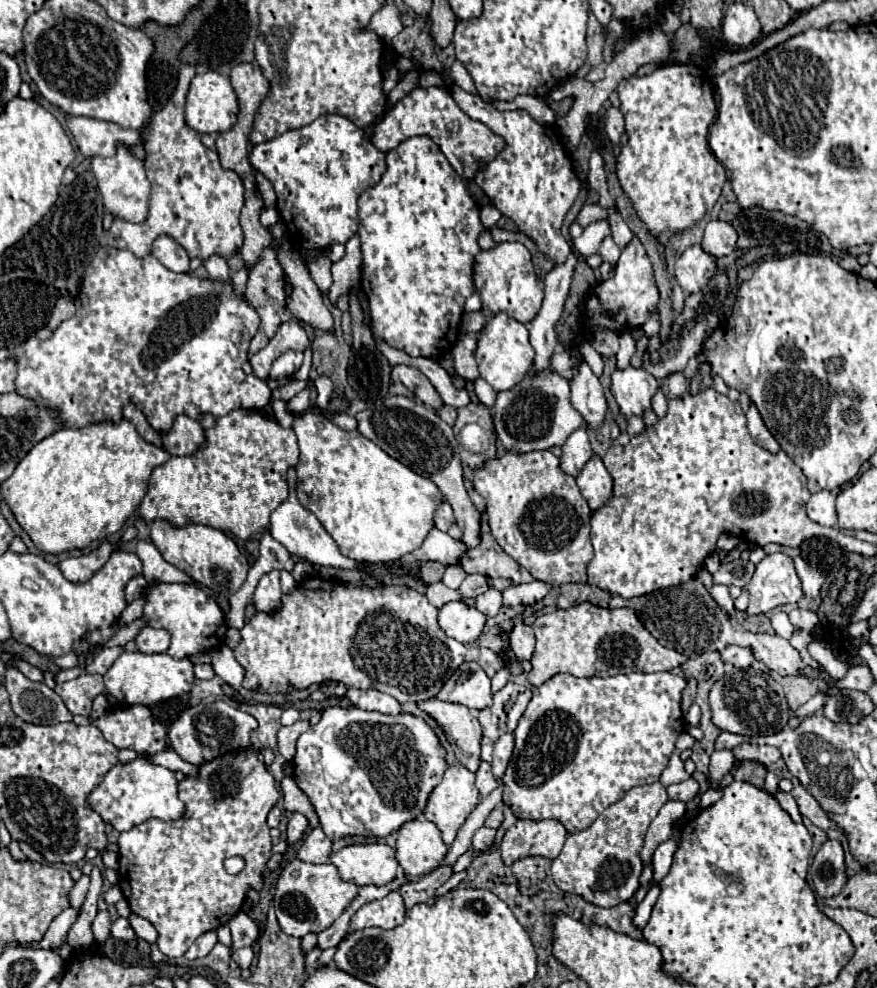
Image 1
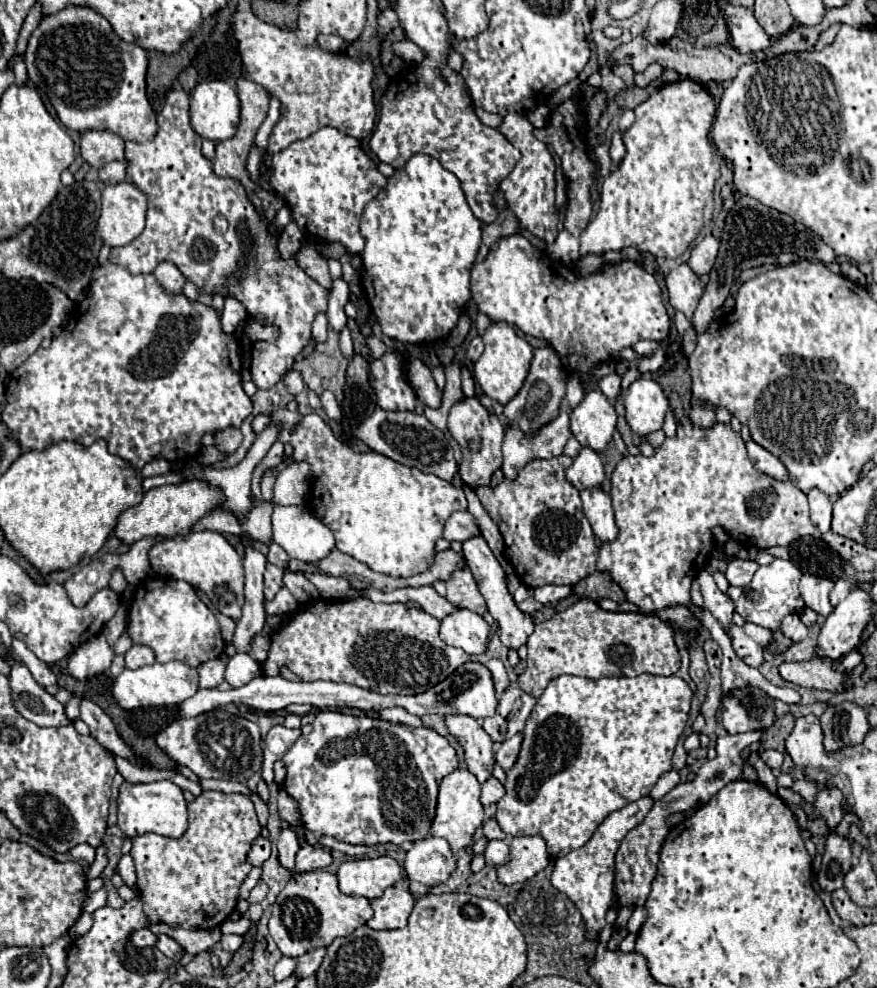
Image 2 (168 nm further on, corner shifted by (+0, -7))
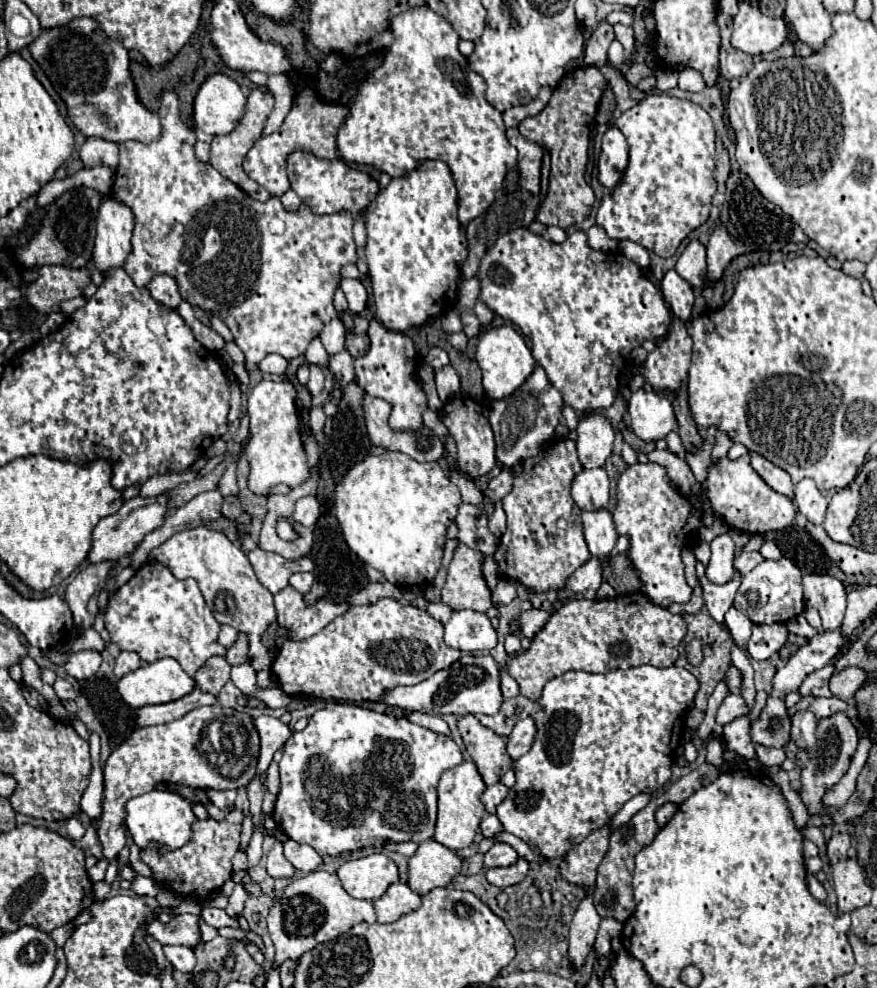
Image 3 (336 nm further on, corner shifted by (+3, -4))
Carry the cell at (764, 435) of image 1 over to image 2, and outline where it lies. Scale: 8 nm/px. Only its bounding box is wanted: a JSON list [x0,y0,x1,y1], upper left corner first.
[746,439,788,481]

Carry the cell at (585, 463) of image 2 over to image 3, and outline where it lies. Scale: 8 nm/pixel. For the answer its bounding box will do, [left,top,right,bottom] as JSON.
[571,468,609,510]

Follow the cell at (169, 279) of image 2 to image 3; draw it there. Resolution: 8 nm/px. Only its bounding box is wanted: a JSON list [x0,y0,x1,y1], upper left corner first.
[147,274,181,310]

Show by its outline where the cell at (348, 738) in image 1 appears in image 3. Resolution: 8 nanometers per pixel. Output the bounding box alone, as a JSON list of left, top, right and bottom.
[273,704,463,856]

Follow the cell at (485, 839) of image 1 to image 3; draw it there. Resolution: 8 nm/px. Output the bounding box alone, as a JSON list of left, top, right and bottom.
[485,842,519,868]

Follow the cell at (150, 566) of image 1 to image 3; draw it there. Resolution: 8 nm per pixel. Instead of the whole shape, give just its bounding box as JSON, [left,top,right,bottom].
[219,626,237,648]

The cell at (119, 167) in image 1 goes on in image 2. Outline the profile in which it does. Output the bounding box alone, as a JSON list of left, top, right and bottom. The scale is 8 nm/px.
[98,181,146,247]

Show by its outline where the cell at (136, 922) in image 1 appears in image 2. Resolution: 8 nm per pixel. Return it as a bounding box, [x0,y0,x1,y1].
[156,933,184,961]

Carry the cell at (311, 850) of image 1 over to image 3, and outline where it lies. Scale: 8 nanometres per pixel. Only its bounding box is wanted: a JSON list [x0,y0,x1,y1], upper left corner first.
[283,840,323,874]

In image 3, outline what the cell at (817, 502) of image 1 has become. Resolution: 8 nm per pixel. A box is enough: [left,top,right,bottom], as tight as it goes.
[795,478,827,524]

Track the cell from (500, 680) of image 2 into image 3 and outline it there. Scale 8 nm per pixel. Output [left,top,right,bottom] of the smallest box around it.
[501,670,519,698]

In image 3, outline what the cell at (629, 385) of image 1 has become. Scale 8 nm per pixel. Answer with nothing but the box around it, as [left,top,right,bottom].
[629,390,677,442]

